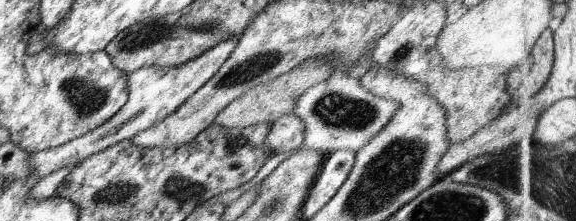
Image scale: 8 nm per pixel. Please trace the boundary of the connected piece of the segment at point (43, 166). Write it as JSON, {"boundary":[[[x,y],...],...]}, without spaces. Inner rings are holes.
{"boundary":[[[234,34],[228,40],[218,42],[216,46],[212,46],[197,58],[189,62],[180,64],[179,66],[170,66],[166,68],[158,66],[143,67],[139,70],[134,70],[126,76],[126,90],[128,97],[126,103],[112,118],[106,120],[104,124],[86,132],[80,138],[74,138],[70,142],[58,146],[58,148],[50,148],[50,150],[42,150],[42,152],[30,153],[28,156],[28,164],[32,166],[32,178],[46,177],[48,174],[65,168],[69,165],[76,165],[82,160],[102,152],[104,148],[110,148],[122,140],[133,138],[138,132],[143,132],[149,127],[156,125],[158,122],[167,118],[176,108],[180,107],[200,86],[203,86],[214,74],[216,70],[222,66],[226,58],[230,56],[232,50],[236,48],[238,39],[241,34]]]}

